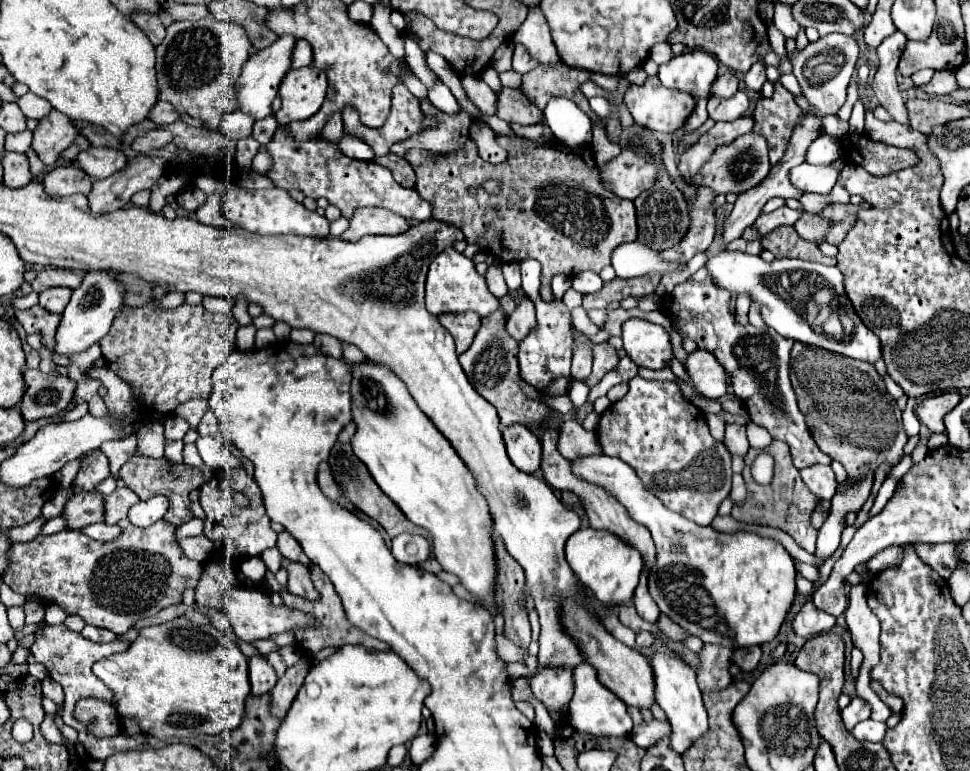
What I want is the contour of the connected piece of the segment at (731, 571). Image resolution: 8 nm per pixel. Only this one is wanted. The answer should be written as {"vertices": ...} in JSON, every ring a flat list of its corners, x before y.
{"vertices":[[598,455,598,457,582,457,574,461,574,473,590,483,606,487,630,513,630,517,648,527,656,545,656,563,648,575,648,589,656,605,664,615,668,615,674,623,684,627,690,635,700,637,704,643,722,645,730,649,764,645,772,641,782,625,782,619,796,595,796,569,792,567,792,557,782,547,780,541,762,537,754,531,734,531,722,533,714,527,700,527,690,519,670,511,656,499,640,481,636,471,618,457]]}

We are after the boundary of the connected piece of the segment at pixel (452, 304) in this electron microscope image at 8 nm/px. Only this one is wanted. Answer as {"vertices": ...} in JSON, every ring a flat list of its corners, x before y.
{"vertices":[[454,247,444,249,430,265,426,279,426,309,434,315,442,313,466,313,474,311,480,317,492,315,500,307,500,301,488,291,484,277,474,269,472,259,458,253]]}

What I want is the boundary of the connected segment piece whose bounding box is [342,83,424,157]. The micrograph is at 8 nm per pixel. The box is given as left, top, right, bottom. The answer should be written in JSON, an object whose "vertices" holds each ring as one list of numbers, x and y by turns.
{"vertices":[[398,83,392,89,391,110,384,127,380,129,364,127,358,119,358,111,352,107,344,107,342,119,344,119,344,131,366,141,374,149,376,157,380,157,388,155,394,143,406,141,410,135,420,133,424,113,420,111,418,99,402,83]]}

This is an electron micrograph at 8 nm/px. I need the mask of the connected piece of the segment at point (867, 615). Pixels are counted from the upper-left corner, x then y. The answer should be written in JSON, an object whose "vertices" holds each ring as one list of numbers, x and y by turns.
{"vertices":[[852,585,850,595,848,595,848,609,846,609,846,623,852,633,852,643,860,647,864,653,864,663,858,673,858,687,856,693,858,697,864,697,868,703,872,703,872,719,876,721,886,721,892,711,890,707,874,693,870,687,870,669,874,667,874,661,878,661,878,635,880,635,880,623,876,615,868,609,866,605,866,585]]}

